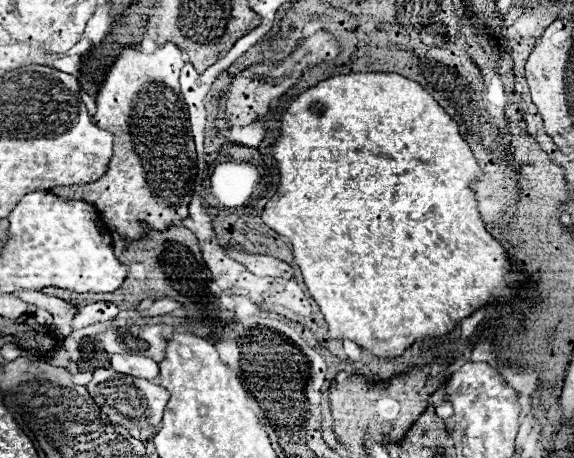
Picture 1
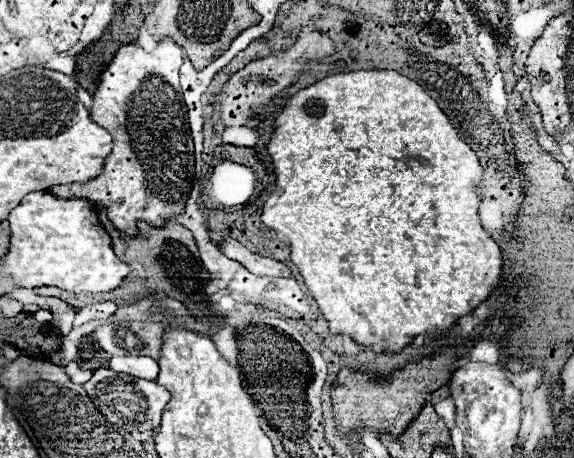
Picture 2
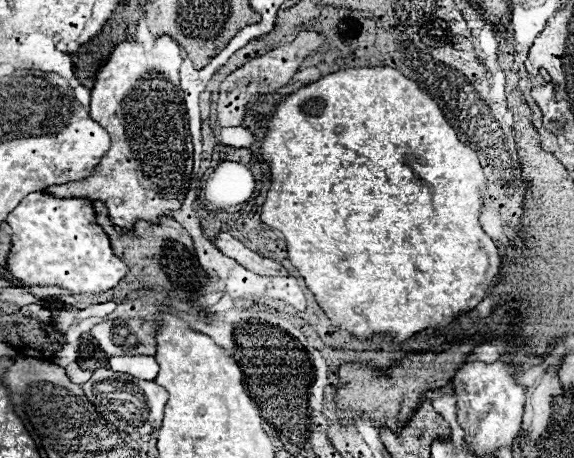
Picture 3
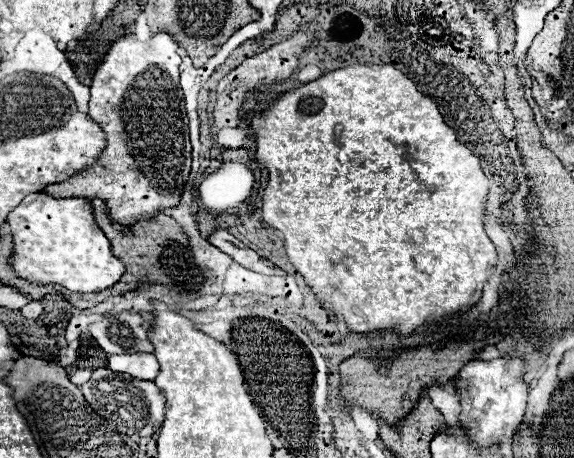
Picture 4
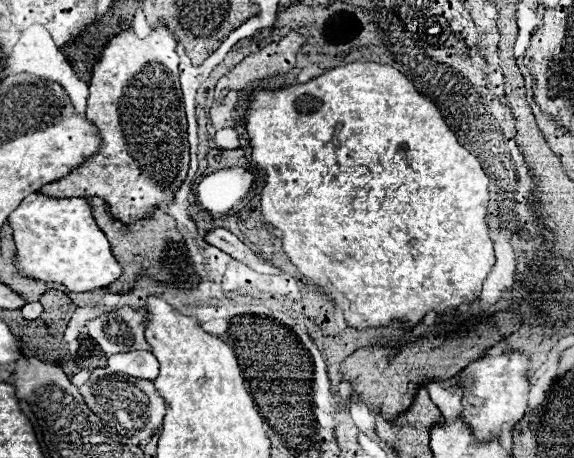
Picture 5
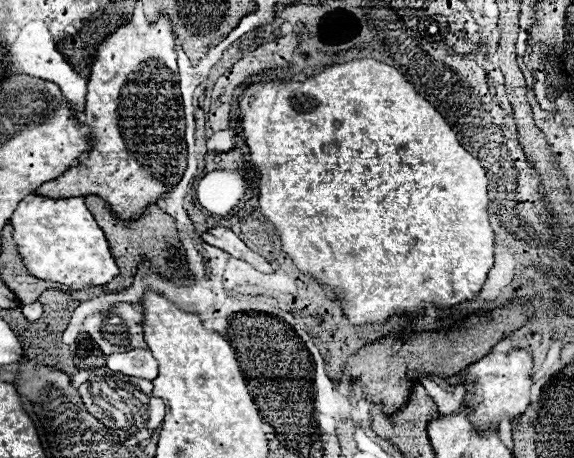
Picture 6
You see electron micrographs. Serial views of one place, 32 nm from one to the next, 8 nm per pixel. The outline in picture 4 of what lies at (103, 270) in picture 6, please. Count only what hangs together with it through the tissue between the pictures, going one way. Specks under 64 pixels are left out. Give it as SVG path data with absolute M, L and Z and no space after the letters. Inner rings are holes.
M32 192L10 212L8 224L14 232L12 266L20 278L38 284L60 284L70 292L84 294L114 286L124 272L124 264L114 258L86 198L52 198L44 192Z

